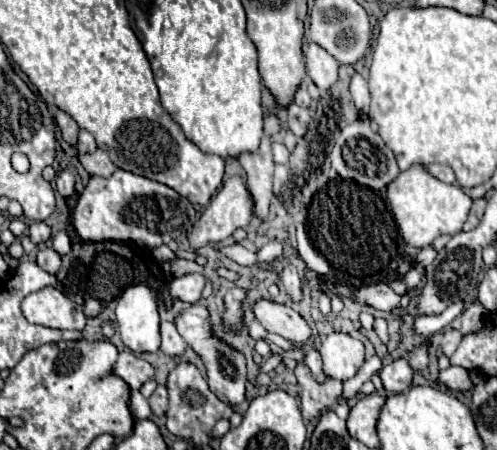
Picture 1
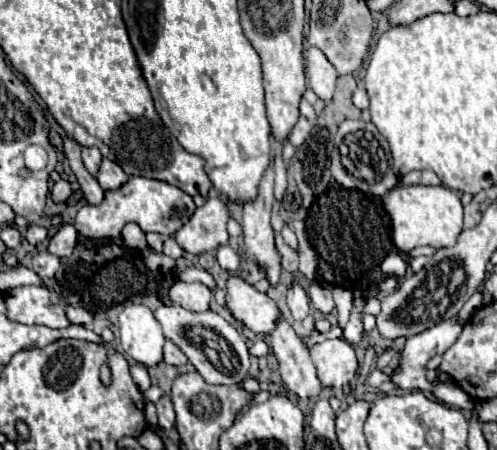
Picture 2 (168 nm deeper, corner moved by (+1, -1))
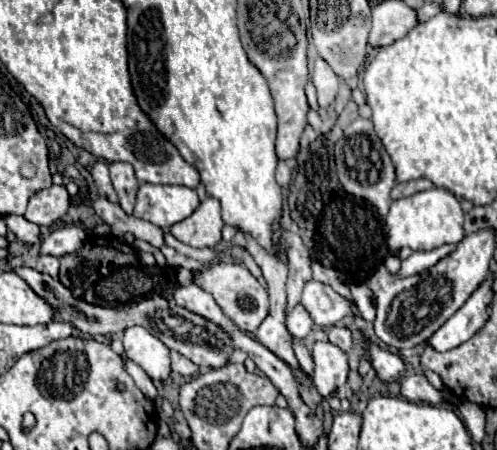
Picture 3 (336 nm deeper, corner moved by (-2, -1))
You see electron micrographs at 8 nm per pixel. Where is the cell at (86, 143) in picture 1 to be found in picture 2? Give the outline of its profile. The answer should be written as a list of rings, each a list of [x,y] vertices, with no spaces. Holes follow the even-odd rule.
[[[83,147],[83,163],[91,175],[97,175],[99,163],[101,163],[101,153],[97,147]]]

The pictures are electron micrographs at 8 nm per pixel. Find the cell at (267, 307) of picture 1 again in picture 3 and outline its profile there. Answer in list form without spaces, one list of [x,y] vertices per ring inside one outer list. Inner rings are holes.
[[[212,263],[202,271],[194,273],[194,283],[208,291],[218,307],[246,333],[254,333],[258,325],[268,315],[268,293],[266,289],[256,281],[256,277],[240,263]]]

